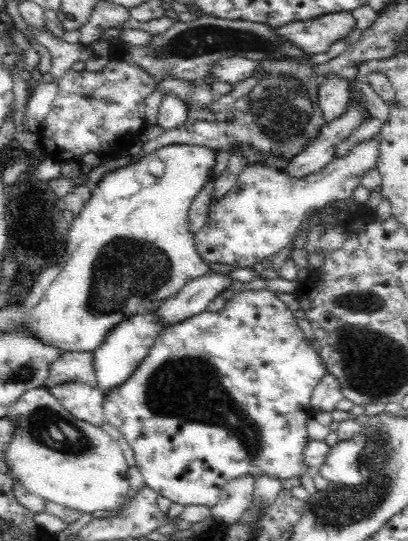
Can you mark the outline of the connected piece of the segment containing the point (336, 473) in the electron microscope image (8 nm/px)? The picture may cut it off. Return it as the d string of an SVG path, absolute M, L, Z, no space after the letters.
M365 433L356 434L352 439L339 441L329 448L329 452L325 456L321 466L319 466L319 474L334 486L351 486L359 484L360 478L358 474L357 458L359 452L365 446Z

